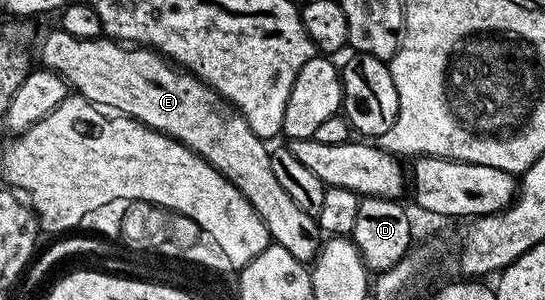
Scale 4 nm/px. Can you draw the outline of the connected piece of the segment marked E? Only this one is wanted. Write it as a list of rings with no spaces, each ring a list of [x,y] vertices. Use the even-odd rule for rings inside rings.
[[[52,28],[43,38],[43,47],[38,47],[37,54],[43,57],[42,65],[48,70],[57,70],[59,75],[67,81],[68,87],[76,95],[94,102],[100,108],[111,112],[118,112],[128,118],[135,118],[149,128],[160,130],[170,138],[178,138],[194,154],[200,154],[217,172],[224,174],[227,179],[253,204],[257,216],[271,233],[271,242],[285,248],[297,256],[297,260],[304,264],[315,261],[321,245],[321,231],[316,215],[304,212],[299,205],[281,188],[277,176],[273,176],[271,163],[271,150],[268,143],[255,135],[253,128],[249,128],[247,119],[217,93],[212,86],[206,86],[196,74],[180,68],[176,63],[166,59],[157,50],[146,46],[124,44],[114,41],[106,36],[93,40],[81,40],[77,36],[69,36],[69,32]]]

